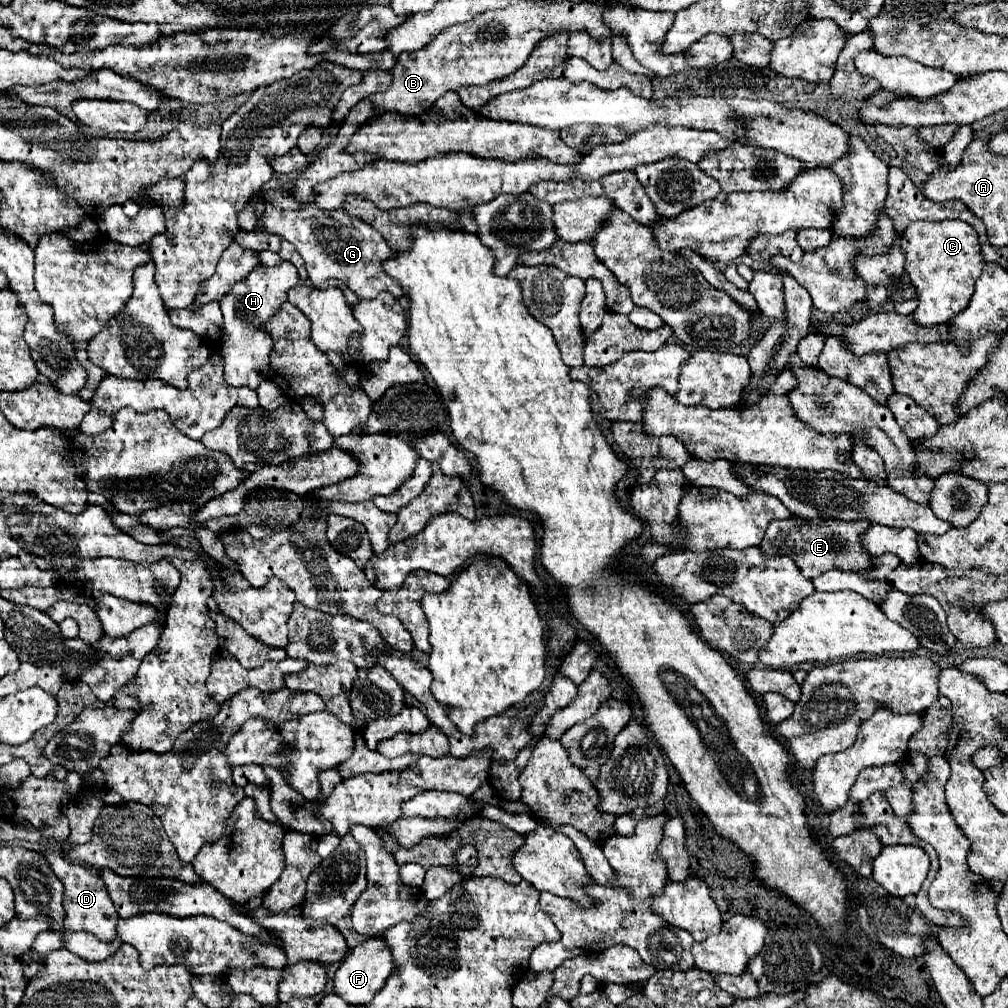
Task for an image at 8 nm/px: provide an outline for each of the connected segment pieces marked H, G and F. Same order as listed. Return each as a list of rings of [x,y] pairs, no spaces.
[[[283,261],[275,267],[257,265],[247,279],[233,285],[231,293],[221,299],[223,311],[223,339],[221,339],[221,355],[223,355],[223,369],[225,381],[233,387],[251,387],[257,389],[259,383],[267,377],[269,355],[273,351],[273,339],[265,331],[265,323],[281,309],[287,301],[289,287],[299,283],[299,275],[293,263]]]
[[[267,207],[261,221],[267,231],[295,245],[307,265],[307,273],[313,285],[321,285],[327,279],[341,279],[351,291],[359,295],[359,299],[373,299],[381,291],[389,291],[399,301],[405,301],[405,295],[401,295],[401,287],[397,287],[397,283],[393,283],[393,279],[389,279],[389,275],[381,271],[383,259],[389,259],[393,251],[389,249],[381,233],[363,219],[353,217],[343,209],[321,211],[319,207],[301,207],[293,211]]]
[[[371,937],[371,939],[363,941],[361,945],[357,945],[349,953],[349,957],[341,963],[341,967],[335,971],[333,991],[351,1005],[367,1005],[367,1003],[371,1003],[373,995],[385,985],[385,981],[393,969],[395,969],[395,963],[393,963],[387,943],[379,937]]]

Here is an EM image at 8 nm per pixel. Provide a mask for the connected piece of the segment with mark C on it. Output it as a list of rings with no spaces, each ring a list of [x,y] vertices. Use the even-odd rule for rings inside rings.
[[[947,219],[947,221],[939,221],[939,223],[913,221],[901,237],[901,247],[905,247],[905,255],[907,255],[905,269],[915,285],[915,291],[919,293],[919,307],[915,309],[915,315],[913,315],[919,325],[947,323],[949,319],[953,319],[957,313],[961,313],[969,305],[971,295],[973,295],[973,285],[985,267],[977,231],[969,223],[959,221],[959,219]]]

